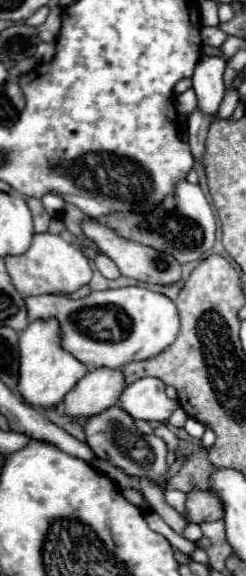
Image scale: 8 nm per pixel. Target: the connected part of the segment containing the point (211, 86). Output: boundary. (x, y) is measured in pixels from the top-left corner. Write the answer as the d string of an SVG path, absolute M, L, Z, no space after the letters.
M201 53L193 73L193 89L197 93L197 107L205 113L215 113L223 101L225 83L223 83L225 61Z

